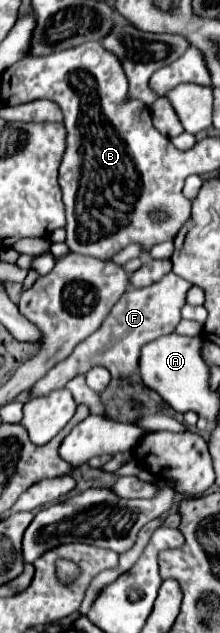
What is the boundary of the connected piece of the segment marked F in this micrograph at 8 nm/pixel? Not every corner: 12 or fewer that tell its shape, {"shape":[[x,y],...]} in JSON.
{"shape":[[179,275],[125,291],[103,325],[33,385],[61,389],[97,365],[133,375],[141,347],[175,331]]}

